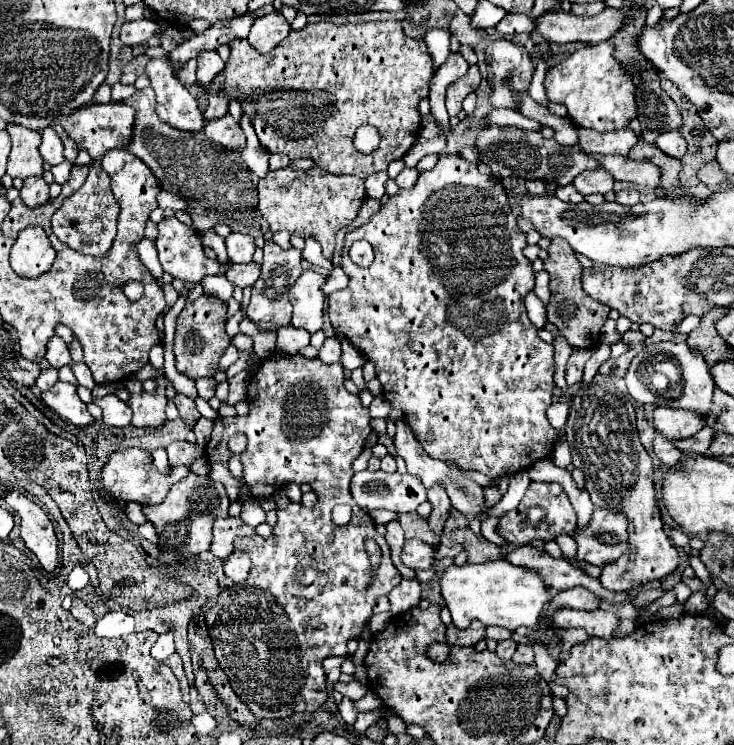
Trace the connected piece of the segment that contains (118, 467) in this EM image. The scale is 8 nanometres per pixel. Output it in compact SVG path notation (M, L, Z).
M125 449L125 451L115 451L107 465L103 467L103 485L113 493L115 497L121 497L121 501L135 501L141 505L157 505L165 499L169 487L177 481L181 481L187 473L187 467L173 467L171 475L163 475L153 467L153 459L149 451L143 449Z

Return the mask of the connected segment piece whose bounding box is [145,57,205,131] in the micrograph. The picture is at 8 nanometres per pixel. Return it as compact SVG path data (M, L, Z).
M151 59L145 73L157 95L157 113L163 121L181 131L199 131L205 125L197 99L183 87L169 69L169 59Z

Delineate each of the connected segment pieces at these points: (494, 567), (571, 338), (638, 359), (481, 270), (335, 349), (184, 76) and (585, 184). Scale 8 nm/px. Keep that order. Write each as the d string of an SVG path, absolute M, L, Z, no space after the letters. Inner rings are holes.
M503 559L481 565L465 563L461 567L447 567L441 577L441 595L457 629L467 629L475 619L483 625L499 625L513 631L521 625L535 627L543 607L549 603L547 587L537 573L527 573L527 569L509 565L509 561Z
M553 237L551 245L547 249L549 257L545 259L545 271L551 275L549 289L551 289L551 301L547 303L547 317L549 321L559 329L559 333L567 339L571 347L593 347L599 341L599 333L603 323L609 317L609 307L601 305L599 301L593 301L581 287L581 263L577 261L573 249L569 243L561 237Z
M653 343L643 347L631 361L631 367L625 375L627 391L637 403L663 405L671 409L695 409L703 415L709 413L711 395L715 391L713 377L707 371L707 363L699 349L689 347L687 343Z
M441 155L437 165L431 171L423 171L411 189L399 189L393 197L387 199L387 203L377 213L371 215L371 219L365 225L347 233L345 239L347 241L343 243L341 251L341 267L349 275L349 285L339 293L329 295L327 312L330 321L337 333L341 333L357 349L361 349L365 357L375 365L377 379L381 381L383 387L383 397L389 401L391 407L399 407L403 411L405 421L409 423L415 439L421 443L425 453L433 459L455 463L461 469L479 471L491 479L503 475L515 475L523 469L529 469L535 461L549 459L549 455L553 453L553 445L563 437L559 431L555 431L549 425L545 417L555 387L553 345L547 345L545 341L539 339L537 328L527 316L523 299L529 291L533 291L535 273L531 261L523 255L523 247L527 245L525 233L517 227L517 217L513 215L505 189L499 185L499 181L495 181L489 175L481 175L477 163L465 161L459 155ZM357 239L367 239L375 251L375 261L367 269L351 265L349 245Z
M329 337L325 339L323 347L319 349L317 357L323 361L323 363L337 363L341 359L341 345L337 341L337 337Z
M195 59L187 61L187 63L185 63L185 67L181 69L181 73L177 75L177 79L179 79L183 85L187 85L187 87L189 87L189 85L193 85L193 83L195 83L195 79L197 79L197 77L195 77L195 69L197 69L197 61L195 61Z
M597 169L593 173L581 173L581 177L575 177L573 181L575 189L583 195L591 195L591 193L605 195L607 191L613 189L613 183L615 179L605 169Z

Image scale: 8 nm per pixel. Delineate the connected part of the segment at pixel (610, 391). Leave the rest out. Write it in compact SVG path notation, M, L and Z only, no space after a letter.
M593 383L581 389L573 399L563 435L571 447L573 467L581 469L585 475L585 489L591 495L593 505L613 513L623 513L629 521L629 551L603 567L599 577L601 585L609 591L631 591L673 573L679 565L679 553L663 531L663 521L655 499L653 459L639 441L635 409L629 397L605 383Z

